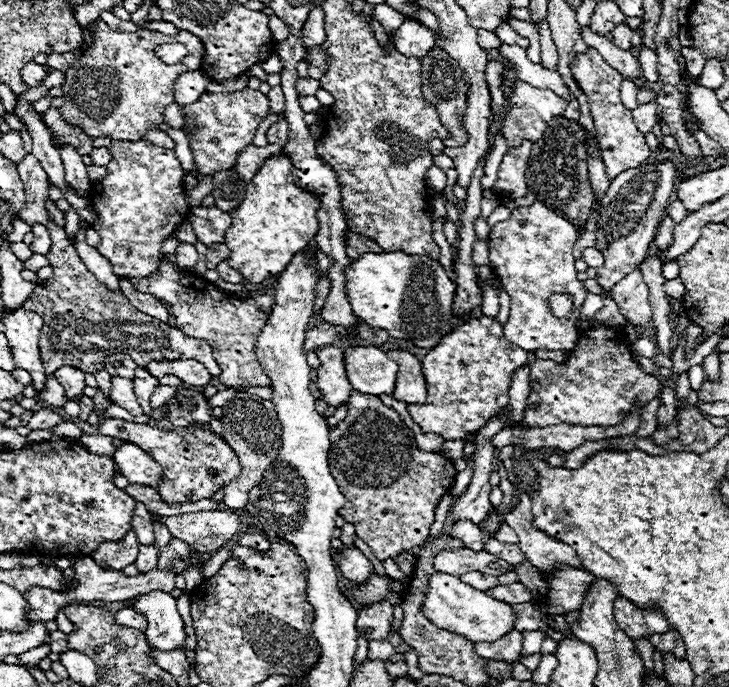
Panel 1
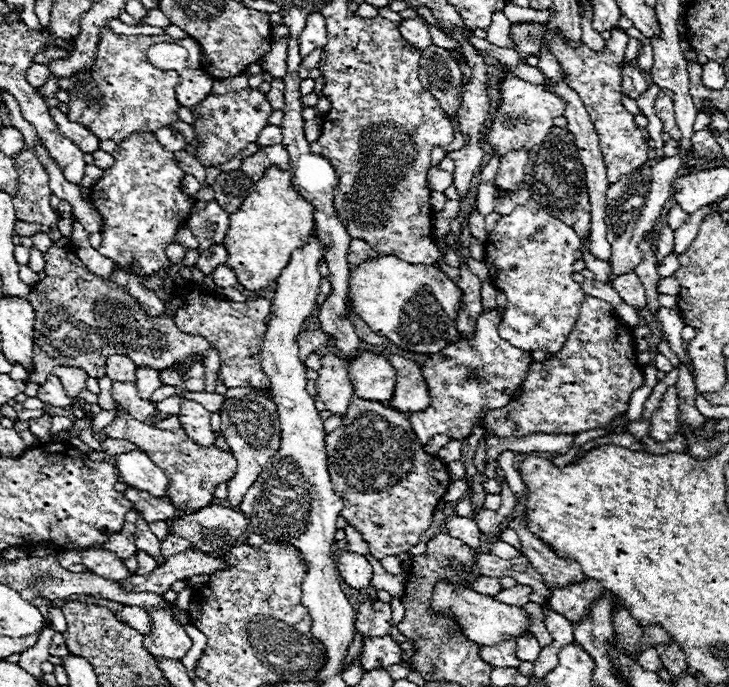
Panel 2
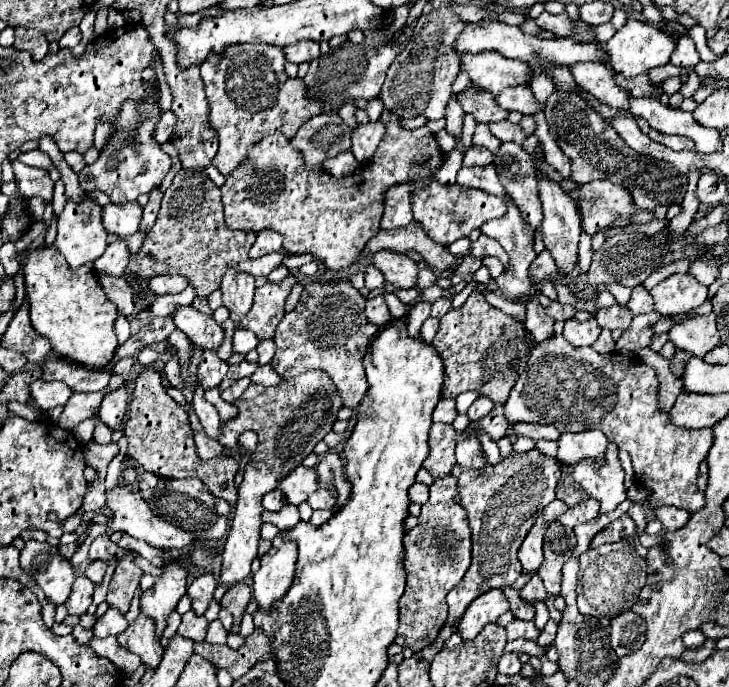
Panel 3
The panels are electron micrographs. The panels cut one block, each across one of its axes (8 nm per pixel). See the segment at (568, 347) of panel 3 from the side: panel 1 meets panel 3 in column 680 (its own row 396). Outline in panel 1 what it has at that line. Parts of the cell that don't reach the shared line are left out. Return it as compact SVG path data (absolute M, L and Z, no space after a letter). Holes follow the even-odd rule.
M472 318L450 336L444 336L438 348L432 348L424 356L422 372L428 386L428 402L422 406L410 404L408 412L422 432L436 432L446 440L462 440L508 406L512 374L520 366L526 366L526 362L528 352L502 336L502 324L496 318ZM456 340L460 346L456 346Z

